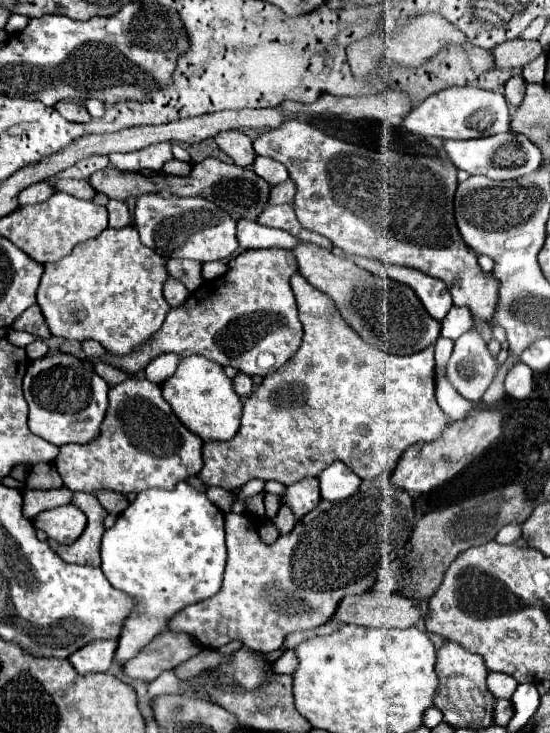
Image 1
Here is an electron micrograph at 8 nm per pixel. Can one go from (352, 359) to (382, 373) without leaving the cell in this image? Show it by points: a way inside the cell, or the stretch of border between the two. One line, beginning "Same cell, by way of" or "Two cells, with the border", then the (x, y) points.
Same cell, by way of (372, 359)

